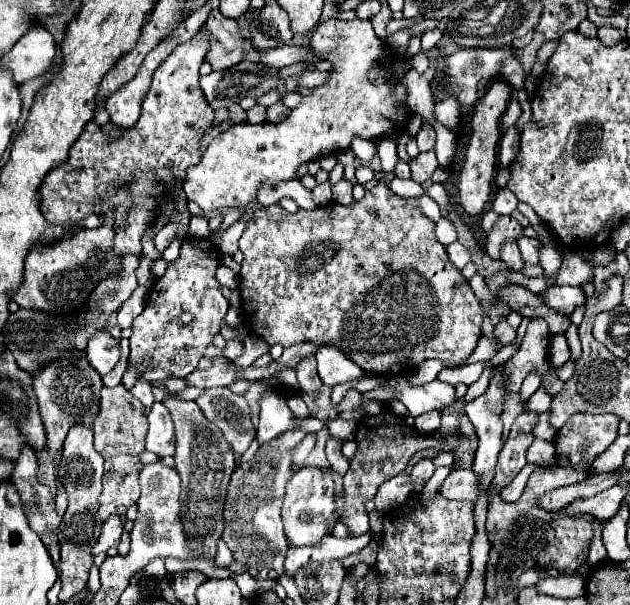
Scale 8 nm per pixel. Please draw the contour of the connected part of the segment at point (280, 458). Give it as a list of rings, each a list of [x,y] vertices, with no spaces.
[[[295,430],[287,432],[267,448],[259,448],[251,462],[237,466],[229,482],[229,494],[225,502],[225,530],[223,540],[233,552],[235,560],[247,568],[253,578],[269,578],[271,570],[285,570],[285,554],[287,554],[287,538],[283,534],[281,524],[281,502],[287,480],[293,476],[291,450],[305,438],[305,432]]]

